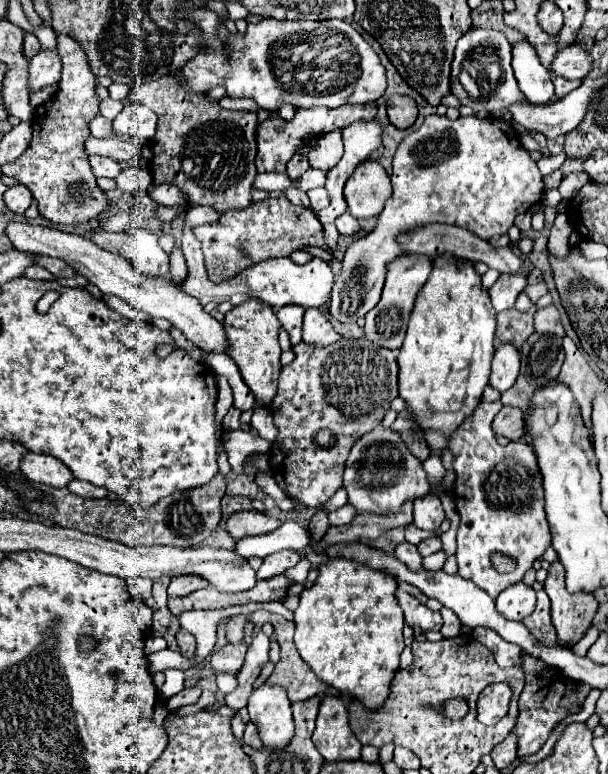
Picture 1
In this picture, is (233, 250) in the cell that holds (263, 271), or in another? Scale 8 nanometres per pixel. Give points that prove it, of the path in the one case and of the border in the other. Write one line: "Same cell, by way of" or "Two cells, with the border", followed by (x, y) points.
Two cells, with the border (227, 280), (237, 276), (237, 273), (242, 272), (242, 270), (258, 264), (258, 262), (286, 256)

